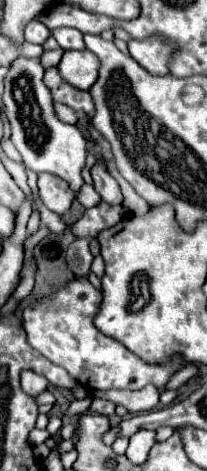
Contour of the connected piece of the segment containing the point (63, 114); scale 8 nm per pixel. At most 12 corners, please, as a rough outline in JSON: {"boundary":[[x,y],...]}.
{"boundary":[[54,103],[54,113],[60,121],[76,125],[78,115],[66,105]]}

